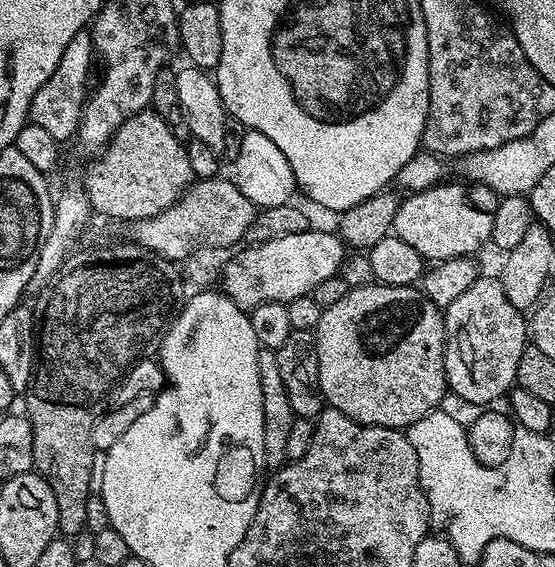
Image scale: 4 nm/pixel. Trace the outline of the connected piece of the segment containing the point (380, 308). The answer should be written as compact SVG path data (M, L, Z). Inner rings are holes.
M370 284L352 287L338 302L322 309L319 324L316 326L314 334L319 361L320 390L324 394L326 405L335 407L337 411L343 412L345 416L357 423L364 426L382 426L392 430L405 430L411 424L415 424L415 420L423 420L423 416L427 416L431 411L438 409L444 403L441 401L447 398L445 384L445 315L443 310L437 307L416 285L382 286Z

